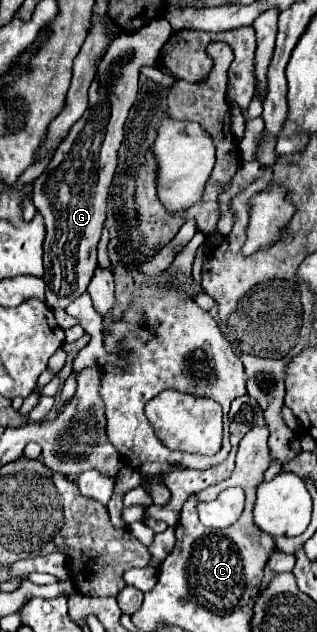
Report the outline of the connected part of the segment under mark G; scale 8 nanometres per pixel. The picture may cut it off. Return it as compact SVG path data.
M155 18L143 30L119 34L109 44L97 76L89 88L89 108L71 126L55 150L43 174L33 182L33 204L45 220L45 304L53 310L67 308L79 298L97 270L97 244L105 222L105 200L117 166L117 150L123 140L123 126L137 96L141 66L157 66L159 48L173 34L165 18Z

